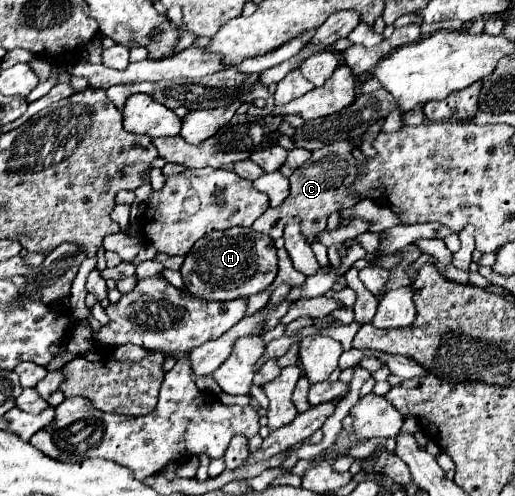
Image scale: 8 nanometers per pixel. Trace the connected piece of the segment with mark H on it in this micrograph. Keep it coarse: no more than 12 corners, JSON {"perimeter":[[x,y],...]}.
{"perimeter":[[251,227],[199,239],[181,267],[205,301],[249,299],[277,277],[277,249]]}

